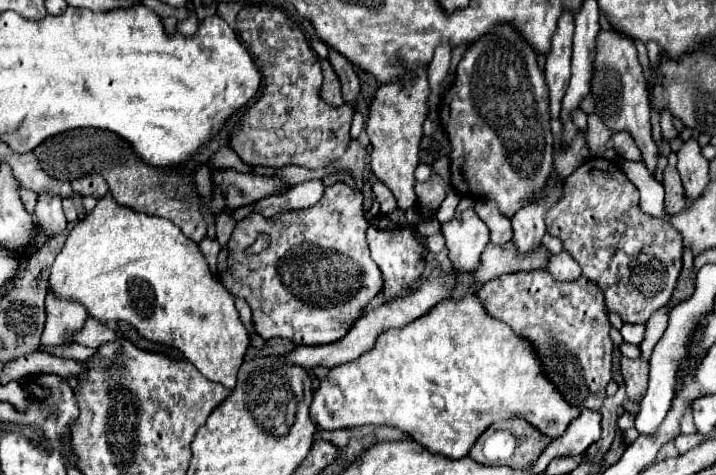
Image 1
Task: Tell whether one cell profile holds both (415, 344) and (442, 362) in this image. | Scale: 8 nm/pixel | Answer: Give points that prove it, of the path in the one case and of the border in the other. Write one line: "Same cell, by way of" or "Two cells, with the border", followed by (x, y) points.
Same cell, by way of (434, 345)

